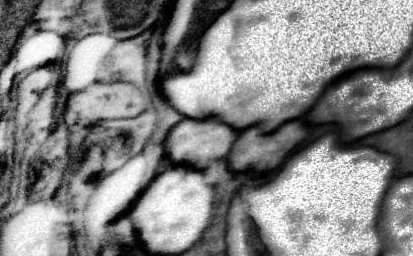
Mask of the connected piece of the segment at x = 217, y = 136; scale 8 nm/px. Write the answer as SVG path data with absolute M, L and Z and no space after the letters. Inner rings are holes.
M182 119L176 127L170 129L166 141L164 141L164 153L174 165L192 165L194 157L194 169L204 171L210 161L224 159L236 141L236 131L216 119L206 119L206 121L194 121L194 119ZM210 153L210 155L208 155Z

